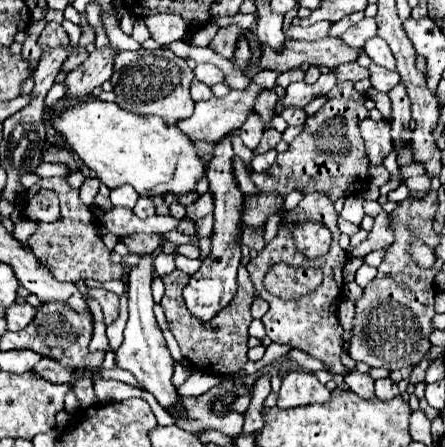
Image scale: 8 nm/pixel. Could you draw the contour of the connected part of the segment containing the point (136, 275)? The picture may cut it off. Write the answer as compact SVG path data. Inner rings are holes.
M143 254L139 264L131 268L127 292L129 292L129 320L125 328L125 340L121 348L115 352L115 364L123 370L129 370L147 392L151 392L161 406L177 406L179 414L185 416L179 396L175 392L175 386L171 382L173 376L173 358L167 350L163 332L157 326L157 320L153 316L153 296L151 296L151 280L153 280L153 254Z

